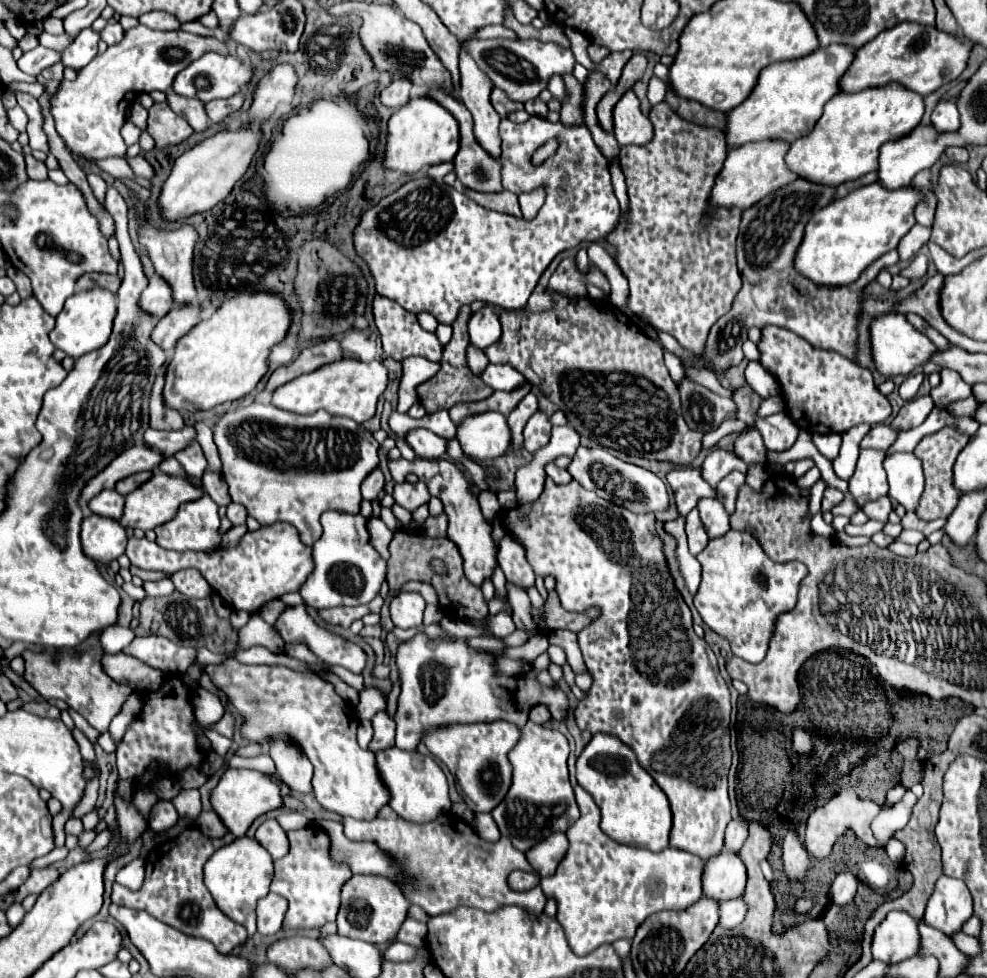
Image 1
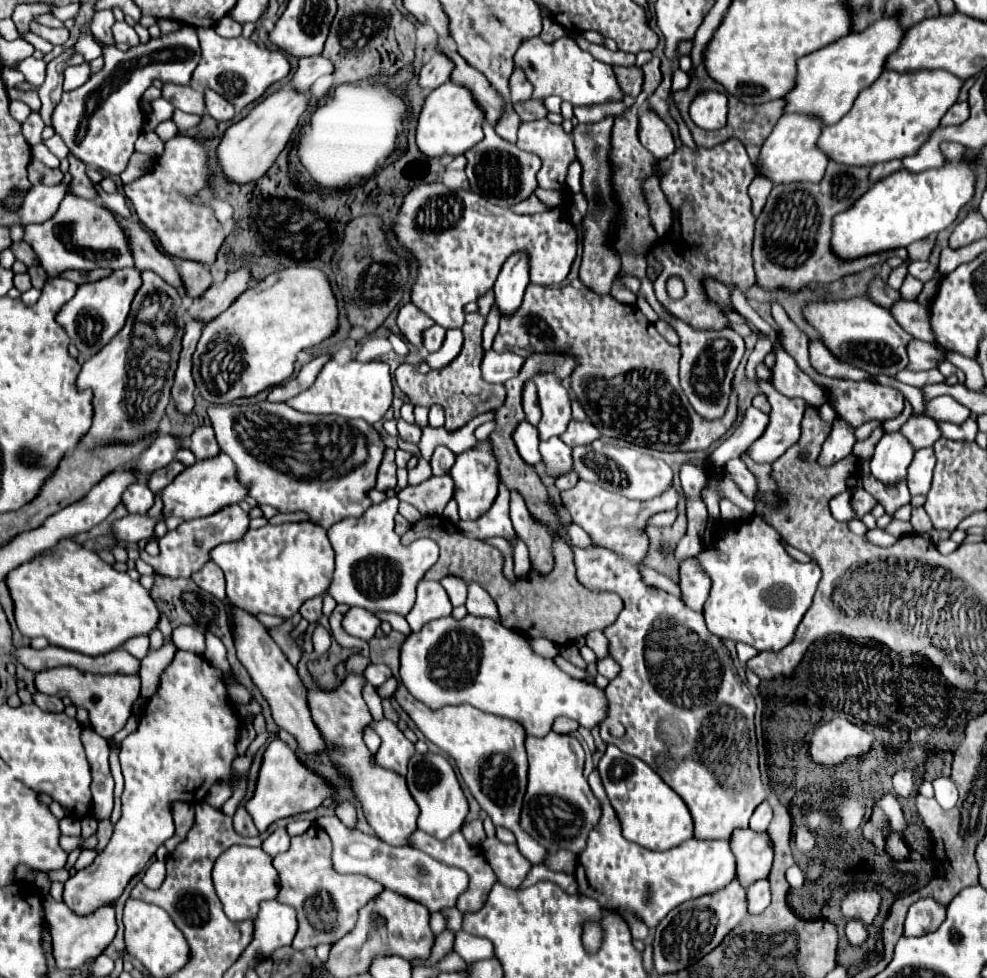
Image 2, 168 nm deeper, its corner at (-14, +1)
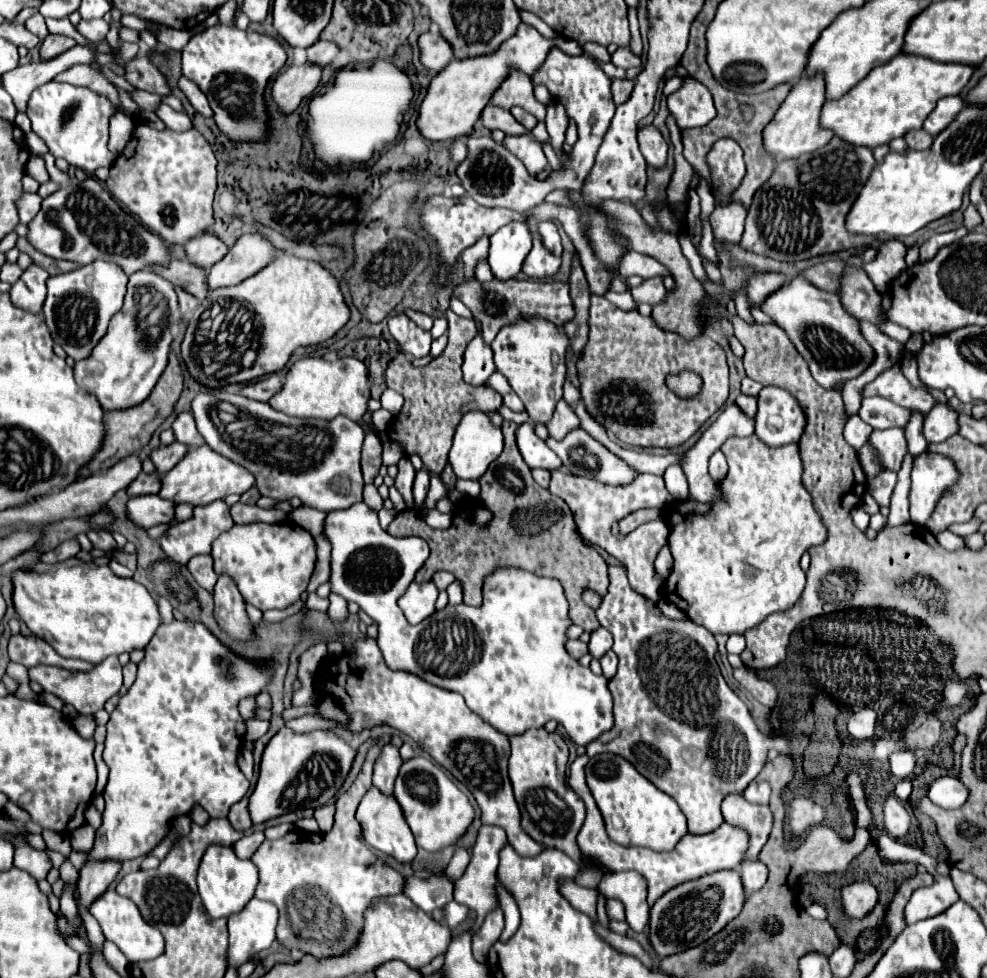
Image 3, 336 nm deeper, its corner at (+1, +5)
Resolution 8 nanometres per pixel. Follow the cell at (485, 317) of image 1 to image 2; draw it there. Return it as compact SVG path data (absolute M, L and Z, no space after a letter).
M513 252L501 266L495 290L495 302L501 314L511 314L519 308L525 288L529 286L529 256L525 252Z

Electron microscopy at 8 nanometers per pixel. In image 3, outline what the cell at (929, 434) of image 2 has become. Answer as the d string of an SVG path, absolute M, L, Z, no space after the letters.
M936 406L932 412L924 416L924 438L928 442L942 442L948 436L956 434L956 420L958 412L946 408L946 406Z

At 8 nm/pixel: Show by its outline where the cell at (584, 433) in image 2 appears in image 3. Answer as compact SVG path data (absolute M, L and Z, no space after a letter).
M560 400L558 406L556 406L556 412L552 416L552 420L546 426L548 426L548 434L554 440L562 440L572 428L578 428L580 426L580 420L574 414L574 410L564 400Z

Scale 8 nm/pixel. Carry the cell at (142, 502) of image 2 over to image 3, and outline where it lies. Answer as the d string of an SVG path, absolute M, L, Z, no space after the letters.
M140 474L128 488L128 496L144 496L144 494L158 494L160 478L156 474Z

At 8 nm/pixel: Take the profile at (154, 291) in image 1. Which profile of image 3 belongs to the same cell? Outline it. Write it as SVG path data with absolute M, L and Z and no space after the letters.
M204 232L204 234L196 236L194 240L190 240L190 242L184 246L184 250L186 250L188 260L190 260L194 266L204 268L204 270L212 268L212 266L214 266L220 258L224 258L226 252L228 252L228 248L224 246L224 242L220 242L220 240L218 240L214 234L210 234L210 232Z

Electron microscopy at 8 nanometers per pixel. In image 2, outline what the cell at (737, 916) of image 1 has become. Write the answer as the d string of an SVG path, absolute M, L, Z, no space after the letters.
M757 880L747 888L747 904L749 904L749 914L761 914L771 902L771 890L769 890L769 880Z

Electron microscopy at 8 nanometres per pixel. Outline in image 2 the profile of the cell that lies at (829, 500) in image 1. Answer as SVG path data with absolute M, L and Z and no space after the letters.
M855 488L855 490L853 490L853 500L851 500L851 504L853 504L853 510L857 512L857 518L859 518L859 516L869 514L869 512L873 510L873 506L877 504L877 500L875 500L867 490Z

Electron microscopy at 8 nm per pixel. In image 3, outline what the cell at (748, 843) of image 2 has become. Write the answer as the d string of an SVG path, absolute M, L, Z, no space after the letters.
M728 796L722 802L722 816L724 822L736 824L736 828L744 828L748 832L748 852L744 854L744 860L756 860L772 828L770 808L748 804L744 796Z

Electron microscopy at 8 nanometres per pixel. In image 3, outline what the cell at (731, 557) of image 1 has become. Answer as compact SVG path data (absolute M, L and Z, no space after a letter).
M746 436L746 438L730 438L722 444L720 448L728 460L728 476L724 478L722 492L724 492L724 500L722 502L710 502L710 504L700 504L700 502L692 502L692 500L680 500L680 502L672 502L664 508L664 520L670 526L670 536L668 536L668 546L672 550L674 556L674 568L672 574L666 578L664 582L664 596L668 602L676 604L692 622L704 626L708 632L712 634L744 634L750 628L756 628L768 614L774 612L784 612L788 608L792 608L792 604L800 598L804 584L806 584L806 576L804 570L800 568L800 556L814 544L824 542L826 538L826 528L820 520L820 516L816 514L814 506L812 506L812 498L806 492L806 488L802 486L802 462L798 456L798 444L788 444L788 446L780 446L780 448L768 448L766 444L762 444L756 436Z

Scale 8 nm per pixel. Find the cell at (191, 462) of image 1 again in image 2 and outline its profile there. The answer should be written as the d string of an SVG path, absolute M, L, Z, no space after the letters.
M199 426L189 436L189 448L195 454L197 460L205 460L219 454L219 446L215 444L215 434L211 432L211 426Z

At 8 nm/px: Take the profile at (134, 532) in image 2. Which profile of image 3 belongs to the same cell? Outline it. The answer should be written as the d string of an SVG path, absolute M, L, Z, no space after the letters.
M156 494L148 496L136 496L130 498L126 504L126 514L132 518L132 524L138 528L150 528L156 524L166 524L172 522L174 518L174 504L168 500L162 500Z

